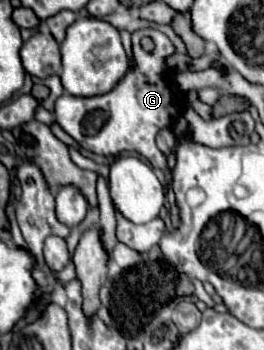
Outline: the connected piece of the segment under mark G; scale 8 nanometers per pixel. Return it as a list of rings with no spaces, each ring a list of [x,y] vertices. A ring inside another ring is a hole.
[[[138,29],[132,33],[132,67],[126,71],[124,79],[118,81],[118,85],[104,93],[94,97],[76,97],[70,93],[64,93],[56,101],[56,121],[58,125],[74,137],[80,147],[94,149],[98,155],[116,155],[120,151],[136,151],[142,157],[146,157],[152,167],[166,169],[166,155],[160,153],[160,149],[154,143],[154,137],[160,129],[168,129],[178,121],[178,117],[184,111],[184,95],[178,91],[176,85],[172,85],[172,75],[166,59],[176,51],[172,41],[156,31],[156,29]],[[142,37],[152,37],[156,41],[156,47],[152,53],[144,51],[140,47]]]

